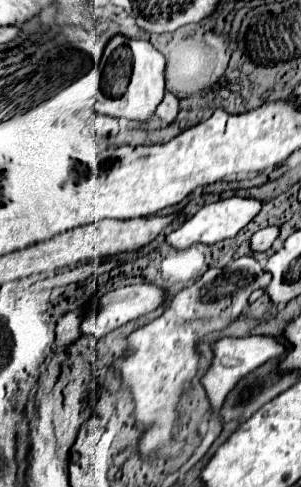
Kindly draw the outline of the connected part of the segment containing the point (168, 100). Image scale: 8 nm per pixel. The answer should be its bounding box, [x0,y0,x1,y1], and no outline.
[157,94,179,124]

